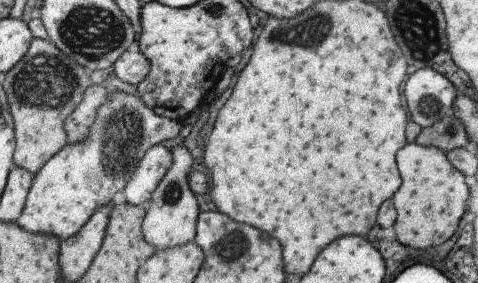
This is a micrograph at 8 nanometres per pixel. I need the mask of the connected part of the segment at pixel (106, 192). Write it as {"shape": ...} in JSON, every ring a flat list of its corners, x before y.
{"shape":[[111,87,109,89,108,102,104,102,98,108,96,120,92,122,92,128,88,130,84,140,62,146,52,158,46,160,46,164,36,174,32,175,33,183,30,184,29,194,26,196,25,208,16,220,20,228,26,228,26,232,54,236,60,242,74,236,96,208,100,208,108,200,120,199,124,184,128,182,138,160,148,148,166,143,178,135,183,121,157,116,132,94]]}

